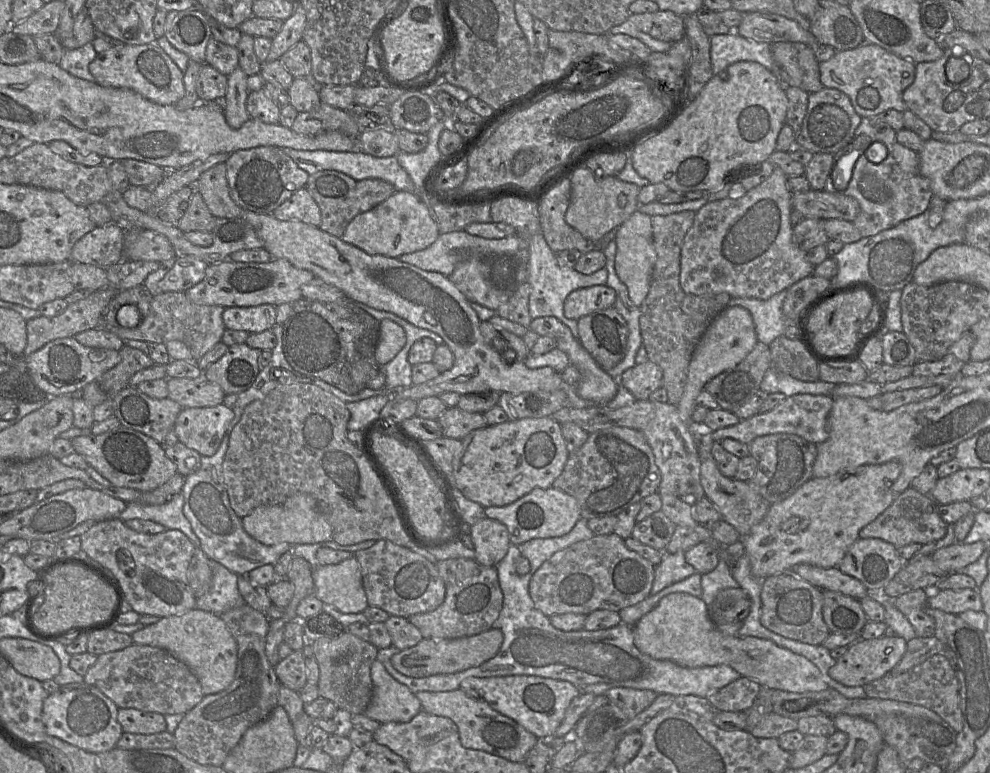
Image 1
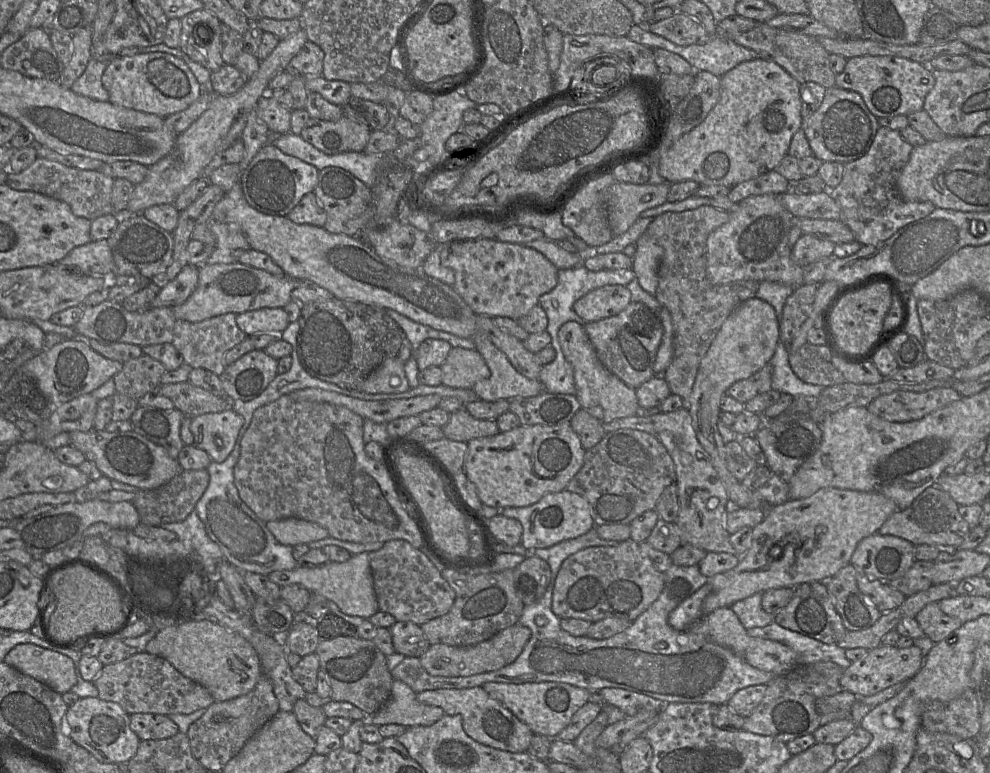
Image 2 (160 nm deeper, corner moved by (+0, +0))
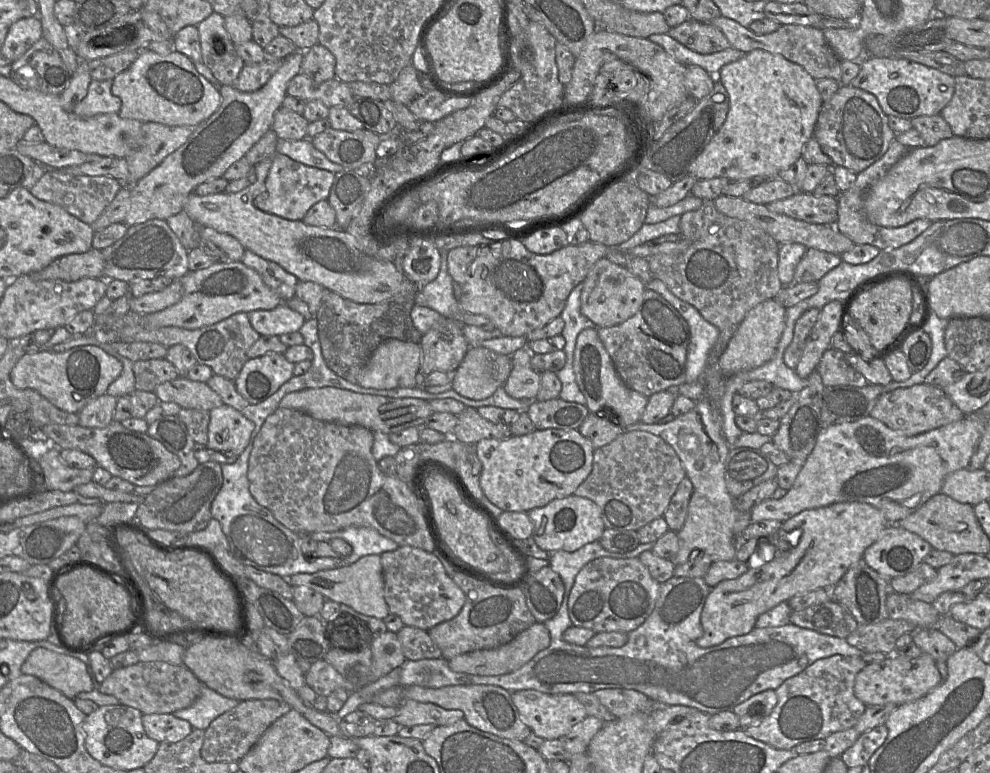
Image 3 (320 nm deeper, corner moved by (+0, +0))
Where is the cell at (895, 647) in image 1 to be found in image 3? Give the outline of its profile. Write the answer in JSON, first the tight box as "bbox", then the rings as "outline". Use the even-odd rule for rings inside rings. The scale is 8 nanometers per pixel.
{"bbox":[854,654,942,706],"outline":[[[922,654],[918,658],[888,655],[881,662],[867,664],[855,678],[854,693],[865,706],[894,703],[897,706],[916,701],[942,682],[934,659]]]}

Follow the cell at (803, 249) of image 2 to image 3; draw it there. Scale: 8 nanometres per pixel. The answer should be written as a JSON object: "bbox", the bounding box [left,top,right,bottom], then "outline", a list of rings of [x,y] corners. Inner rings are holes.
{"bbox":[793,248,841,283],"outline":[[[808,248],[795,269],[793,283],[819,282],[841,262],[841,255]]]}

